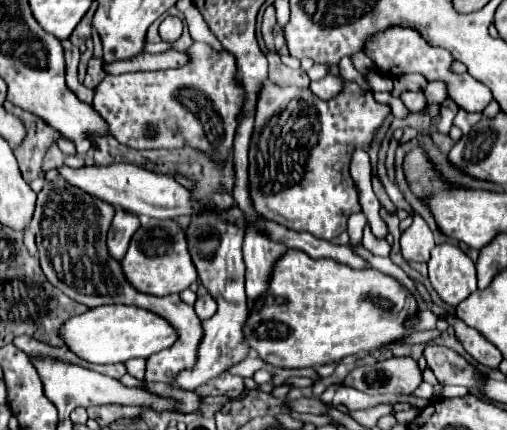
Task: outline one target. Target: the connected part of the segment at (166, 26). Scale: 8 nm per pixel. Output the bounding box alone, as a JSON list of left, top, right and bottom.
[160,16,182,42]

